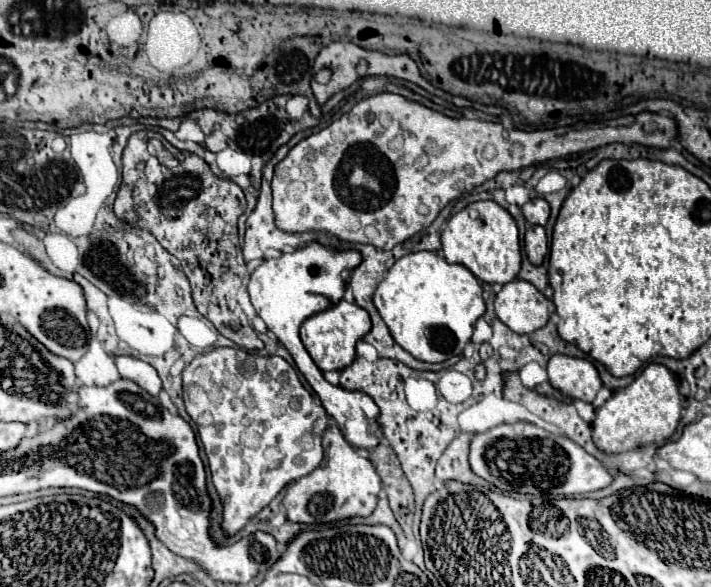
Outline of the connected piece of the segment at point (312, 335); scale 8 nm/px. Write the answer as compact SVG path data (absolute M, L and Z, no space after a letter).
M341 300L333 308L307 318L301 326L301 340L307 348L307 352L311 354L313 362L319 366L319 370L323 370L323 372L327 372L327 370L345 370L355 360L357 342L361 338L365 338L365 334L369 330L371 330L369 314L361 306Z

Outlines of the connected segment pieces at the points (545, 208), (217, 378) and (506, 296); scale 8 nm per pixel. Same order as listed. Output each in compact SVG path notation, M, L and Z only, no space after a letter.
M533 198L523 206L523 214L527 218L529 224L537 224L537 226L545 226L549 220L549 204L545 198Z
M243 348L209 350L183 370L183 400L187 414L197 424L213 486L223 504L221 530L225 538L241 532L287 484L307 476L323 460L321 434L327 428L327 412L301 386L297 372L281 356L259 356Z
M513 280L495 296L495 314L517 334L531 334L549 320L547 298L525 280Z

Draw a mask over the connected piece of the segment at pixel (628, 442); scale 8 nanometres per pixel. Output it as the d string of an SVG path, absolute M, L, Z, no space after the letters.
M649 364L629 386L613 392L613 396L597 410L593 422L593 444L603 454L621 454L647 444L663 444L669 440L681 418L681 396L677 378L661 364Z

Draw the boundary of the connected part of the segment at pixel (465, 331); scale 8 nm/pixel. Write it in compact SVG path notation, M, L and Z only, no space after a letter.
M415 252L399 258L385 280L377 286L373 294L373 304L379 310L383 322L387 324L393 340L407 350L411 356L423 362L445 362L453 356L463 356L465 346L471 342L475 322L485 314L485 300L481 296L483 288L479 280L461 264L449 264L437 252Z

